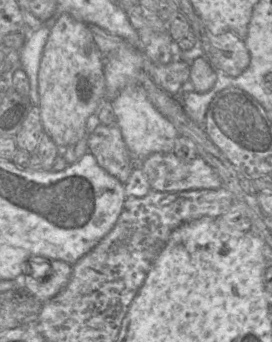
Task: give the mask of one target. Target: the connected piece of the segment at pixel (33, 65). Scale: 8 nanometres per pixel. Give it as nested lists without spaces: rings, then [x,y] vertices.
[[[42,27],[30,31],[20,51],[20,67],[25,71],[30,82],[29,98],[32,105],[39,106],[38,72],[50,30]]]

